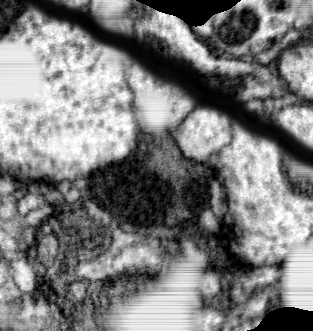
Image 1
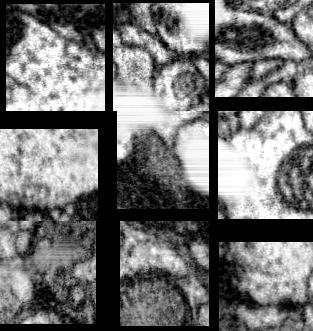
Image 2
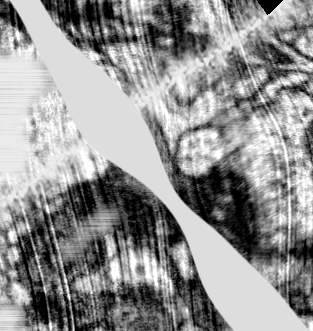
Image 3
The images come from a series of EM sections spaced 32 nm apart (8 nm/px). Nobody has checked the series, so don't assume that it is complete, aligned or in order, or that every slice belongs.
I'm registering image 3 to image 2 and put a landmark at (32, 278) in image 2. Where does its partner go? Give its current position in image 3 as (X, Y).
(28, 287)

